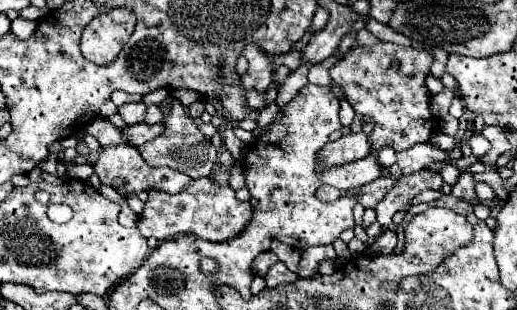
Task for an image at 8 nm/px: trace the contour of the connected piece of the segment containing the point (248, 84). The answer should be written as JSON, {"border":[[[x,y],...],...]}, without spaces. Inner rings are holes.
{"border":[[[247,47],[243,55],[249,61],[247,73],[239,75],[239,83],[245,91],[255,89],[259,93],[265,93],[272,81],[273,62],[265,53],[261,53],[257,47]]]}

